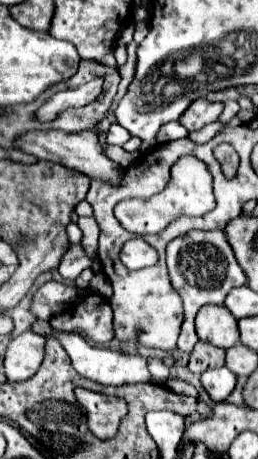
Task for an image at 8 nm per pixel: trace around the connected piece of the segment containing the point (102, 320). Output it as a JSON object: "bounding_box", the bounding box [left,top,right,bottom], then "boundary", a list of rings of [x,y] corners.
{"bounding_box":[49,289,113,343],"boundary":[[[85,289],[85,303],[73,305],[63,315],[55,317],[49,325],[57,331],[75,331],[93,343],[109,343],[113,333],[113,309],[109,301],[91,289]]]}

